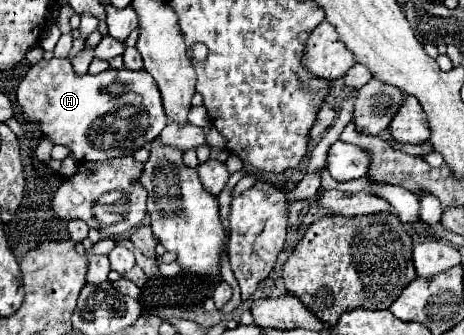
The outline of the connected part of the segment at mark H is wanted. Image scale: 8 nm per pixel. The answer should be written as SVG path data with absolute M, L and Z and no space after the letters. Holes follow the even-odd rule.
M51 58L51 60L39 60L29 68L25 78L21 80L17 88L17 102L23 108L23 116L27 120L39 122L41 132L49 136L55 144L63 144L71 148L77 160L107 160L117 156L129 156L135 154L139 148L153 142L159 132L167 126L167 116L161 106L161 94L157 88L157 82L147 70L105 70L97 76L85 74L81 78L75 76L71 62L63 58ZM143 110L147 114L147 120L143 120Z

